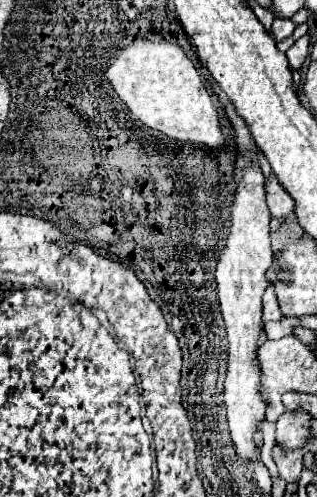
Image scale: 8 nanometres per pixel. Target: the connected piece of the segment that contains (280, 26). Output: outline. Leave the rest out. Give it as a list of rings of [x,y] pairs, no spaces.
[[[277,17],[277,19],[273,21],[271,29],[269,29],[269,33],[273,35],[273,39],[275,39],[275,41],[283,41],[283,39],[291,37],[291,35],[293,35],[293,31],[295,31],[293,21],[291,21],[291,19],[281,19],[281,17]]]

